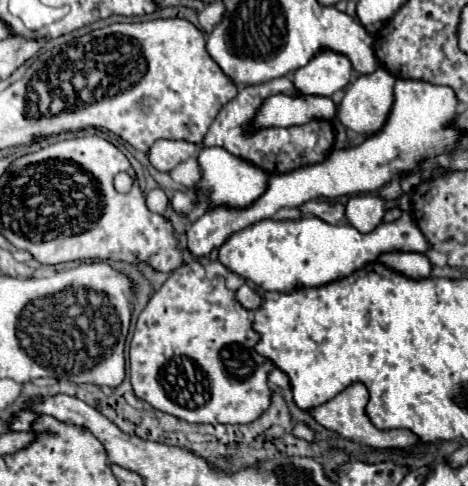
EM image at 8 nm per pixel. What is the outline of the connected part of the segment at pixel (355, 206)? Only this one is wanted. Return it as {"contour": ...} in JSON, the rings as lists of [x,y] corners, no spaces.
{"contour":[[[352,196],[346,204],[346,220],[358,232],[368,234],[382,222],[382,214],[386,212],[386,208],[392,208],[392,206],[408,210],[410,198],[402,196],[398,198],[398,202],[390,202],[390,200],[386,202],[380,196]]]}

